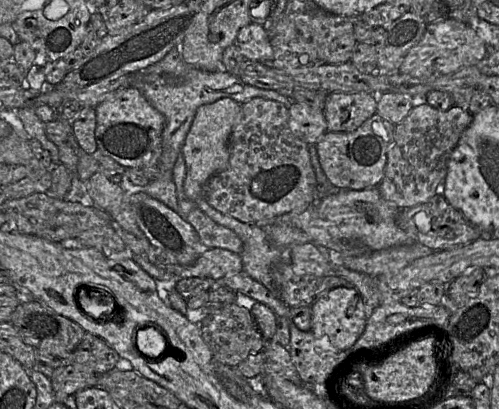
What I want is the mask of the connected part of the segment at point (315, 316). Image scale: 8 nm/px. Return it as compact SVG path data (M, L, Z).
M336 287L320 295L310 306L312 310L311 331L317 338L328 338L339 350L349 350L363 334L367 319L364 303L356 288Z

